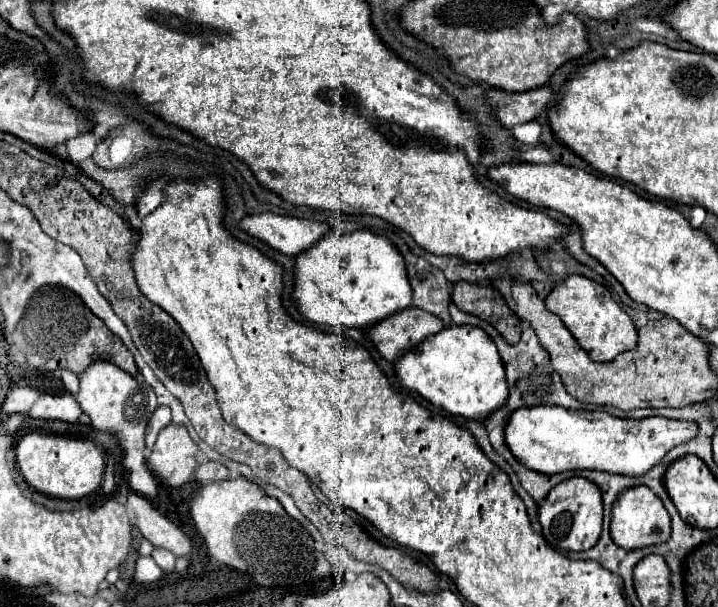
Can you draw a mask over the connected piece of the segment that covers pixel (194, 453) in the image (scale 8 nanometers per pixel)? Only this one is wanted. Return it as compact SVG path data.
M172 423L162 429L148 467L170 487L182 487L192 479L198 467L198 445L190 439L184 425Z

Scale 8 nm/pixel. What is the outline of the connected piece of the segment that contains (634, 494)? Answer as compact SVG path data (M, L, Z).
M638 485L638 487L626 489L614 501L610 537L622 549L638 549L638 547L664 543L670 537L670 515L666 513L662 501L654 497L654 493L648 487Z

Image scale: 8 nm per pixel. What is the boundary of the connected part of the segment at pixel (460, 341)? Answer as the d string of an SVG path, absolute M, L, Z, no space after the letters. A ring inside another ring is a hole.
M450 325L426 337L394 363L394 371L400 385L418 391L436 407L468 419L486 419L506 401L508 393L498 349L484 329L474 325Z

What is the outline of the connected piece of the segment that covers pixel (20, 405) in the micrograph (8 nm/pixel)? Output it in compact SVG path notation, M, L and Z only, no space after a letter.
M16 387L16 389L12 389L6 403L2 405L2 411L6 415L14 415L14 413L26 415L38 397L40 397L40 393L32 387Z

